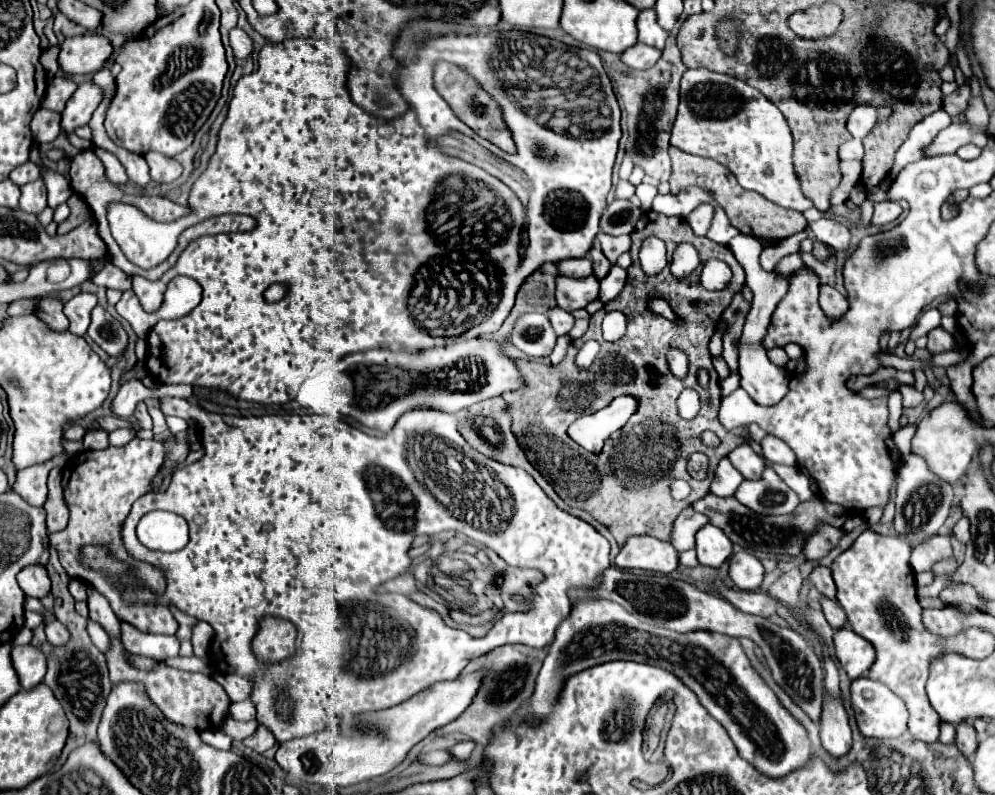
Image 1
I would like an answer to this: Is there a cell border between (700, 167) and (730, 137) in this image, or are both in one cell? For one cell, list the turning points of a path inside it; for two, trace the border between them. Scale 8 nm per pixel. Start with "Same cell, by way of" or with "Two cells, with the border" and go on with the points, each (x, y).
Two cells, with the border (671, 146), (677, 147), (680, 151), (690, 155), (714, 159), (714, 161), (727, 167), (736, 176), (738, 183), (744, 189), (754, 191)

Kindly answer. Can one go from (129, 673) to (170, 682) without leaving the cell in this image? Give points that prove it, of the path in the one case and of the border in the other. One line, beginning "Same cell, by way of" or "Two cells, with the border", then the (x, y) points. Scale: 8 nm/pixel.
Same cell, by way of (163, 683)

